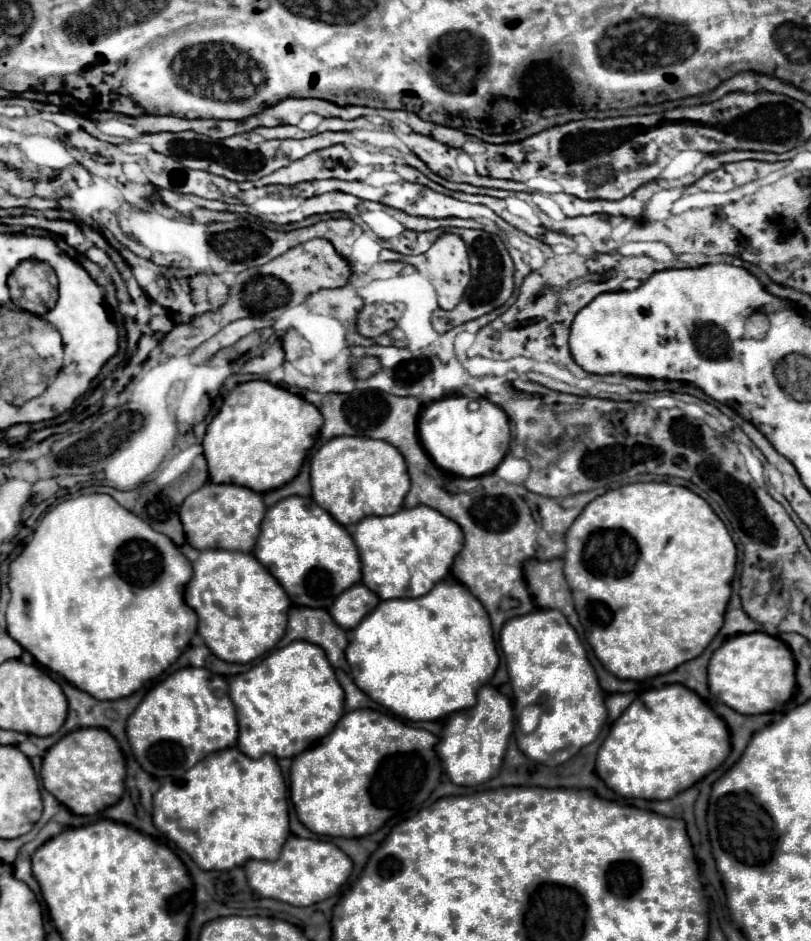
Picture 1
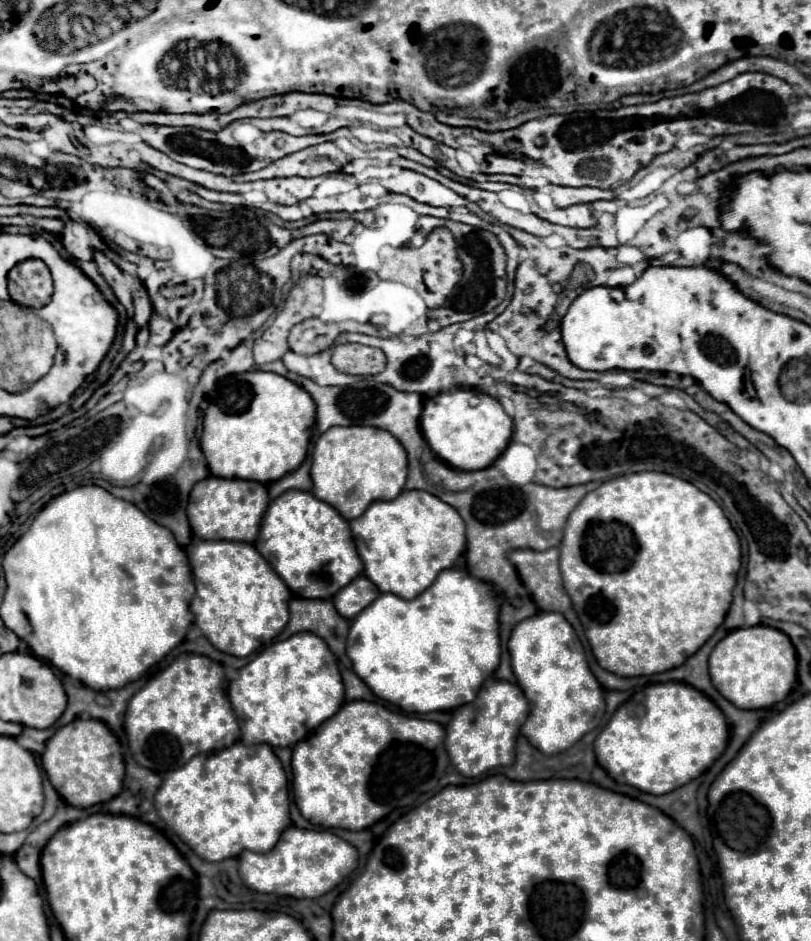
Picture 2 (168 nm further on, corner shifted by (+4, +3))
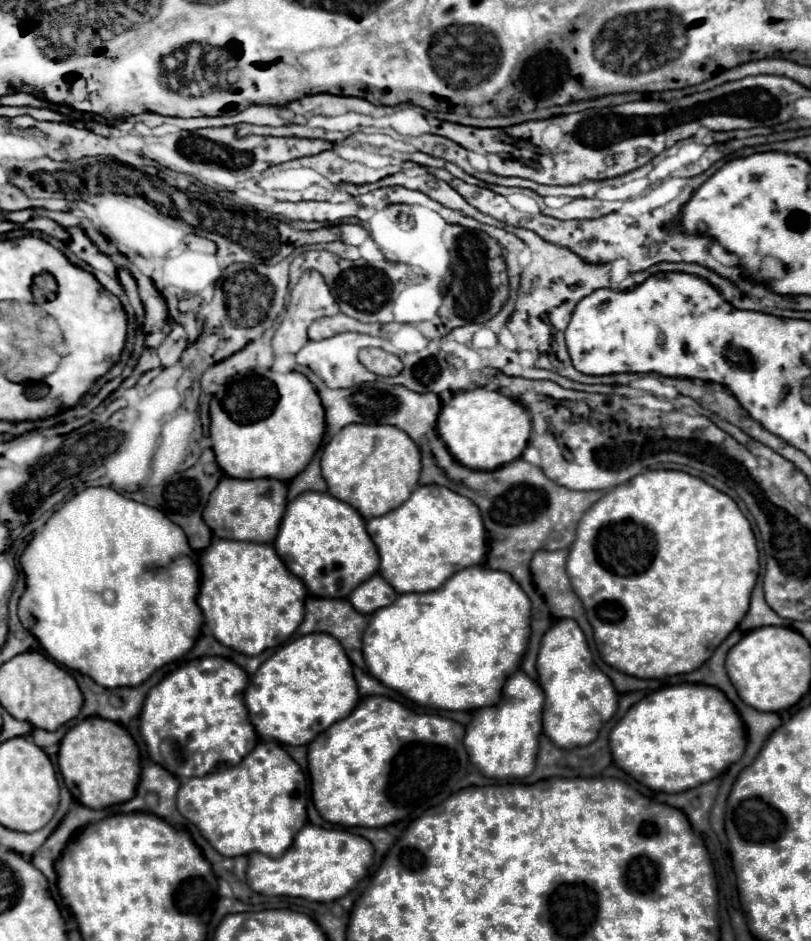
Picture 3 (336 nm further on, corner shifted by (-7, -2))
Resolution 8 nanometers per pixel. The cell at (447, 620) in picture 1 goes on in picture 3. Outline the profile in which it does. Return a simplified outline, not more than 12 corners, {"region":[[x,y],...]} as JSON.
{"region":[[471,566],[363,632],[373,678],[433,710],[497,704],[531,602]]}

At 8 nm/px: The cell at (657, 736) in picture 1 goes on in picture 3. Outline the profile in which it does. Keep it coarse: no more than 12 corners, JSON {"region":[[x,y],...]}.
{"region":[[651,692],[609,736],[613,762],[667,794],[745,752],[727,696]]}

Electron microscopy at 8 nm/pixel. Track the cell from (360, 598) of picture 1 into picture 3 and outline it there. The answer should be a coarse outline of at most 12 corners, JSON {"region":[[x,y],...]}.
{"region":[[371,576],[349,602],[361,614],[373,614],[397,600],[397,592]]}

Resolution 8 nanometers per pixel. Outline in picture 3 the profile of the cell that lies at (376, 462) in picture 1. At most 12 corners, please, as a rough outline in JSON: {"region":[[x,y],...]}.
{"region":[[349,424],[321,456],[329,494],[365,520],[417,488],[399,428]]}

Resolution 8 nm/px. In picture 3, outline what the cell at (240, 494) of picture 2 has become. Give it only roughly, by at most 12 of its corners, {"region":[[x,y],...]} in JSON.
{"region":[[223,478],[203,520],[227,540],[271,544],[287,484]]}

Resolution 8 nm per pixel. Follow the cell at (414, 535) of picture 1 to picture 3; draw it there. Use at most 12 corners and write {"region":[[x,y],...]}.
{"region":[[419,486],[367,520],[379,574],[439,590],[487,554],[479,508]]}

